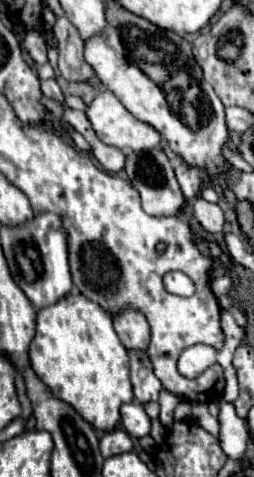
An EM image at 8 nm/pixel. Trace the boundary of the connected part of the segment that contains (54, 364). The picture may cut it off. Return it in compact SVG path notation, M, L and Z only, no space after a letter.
M68 293L58 303L36 309L36 335L28 355L36 377L52 391L52 397L72 405L100 431L116 429L120 405L134 401L126 347L112 327L112 317L82 293Z

